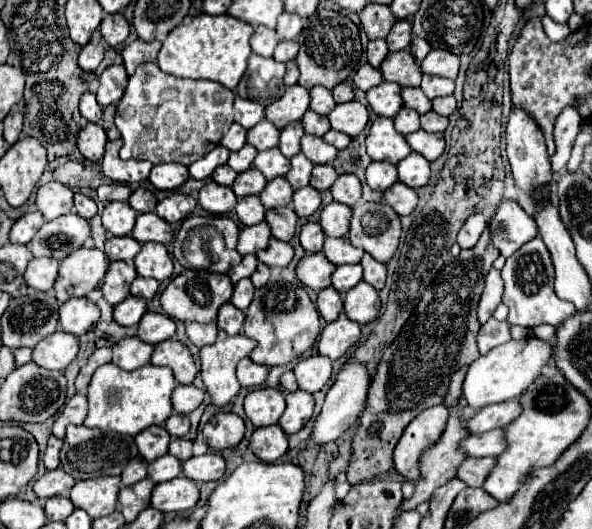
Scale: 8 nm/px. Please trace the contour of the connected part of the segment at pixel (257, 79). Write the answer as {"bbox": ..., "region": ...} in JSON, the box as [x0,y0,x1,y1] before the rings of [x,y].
{"bbox":[236,55,286,105],"region":[[[250,55],[248,69],[240,79],[236,93],[244,99],[270,105],[284,93],[284,83],[282,83],[284,71],[286,71],[284,63],[260,55]]]}

